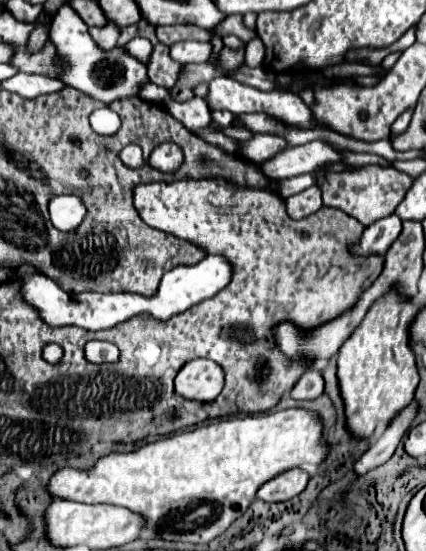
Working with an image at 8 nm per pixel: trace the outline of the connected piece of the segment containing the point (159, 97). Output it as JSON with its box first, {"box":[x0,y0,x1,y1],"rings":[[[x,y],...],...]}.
{"box":[142,82,168,102],"rings":[[[150,82],[150,84],[146,84],[146,88],[142,88],[142,98],[150,100],[150,102],[164,102],[168,98],[168,94],[162,86],[156,86]]]}

